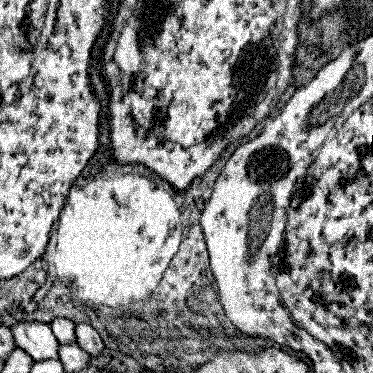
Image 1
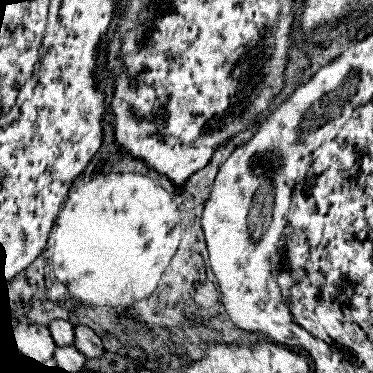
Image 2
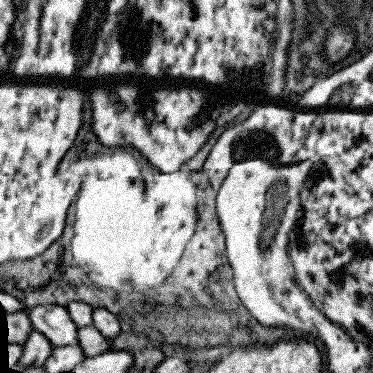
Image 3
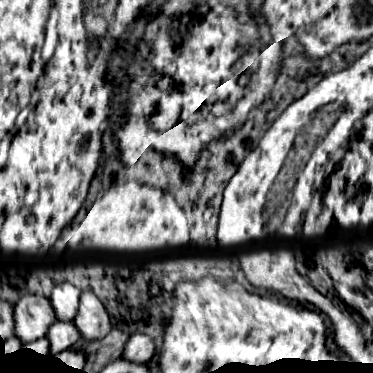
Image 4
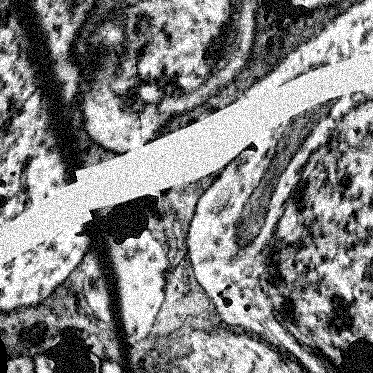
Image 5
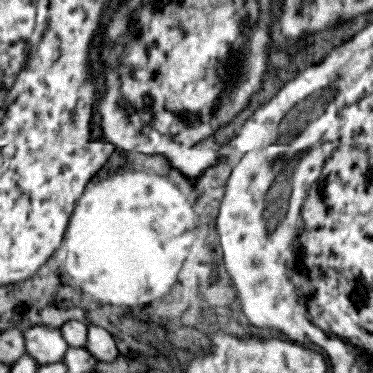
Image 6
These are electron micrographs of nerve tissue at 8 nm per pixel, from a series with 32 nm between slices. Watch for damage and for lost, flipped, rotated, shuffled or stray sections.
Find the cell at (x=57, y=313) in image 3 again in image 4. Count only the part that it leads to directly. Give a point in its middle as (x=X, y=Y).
(x=33, y=317)

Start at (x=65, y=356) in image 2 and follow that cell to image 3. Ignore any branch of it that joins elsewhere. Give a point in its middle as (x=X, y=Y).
(x=94, y=344)

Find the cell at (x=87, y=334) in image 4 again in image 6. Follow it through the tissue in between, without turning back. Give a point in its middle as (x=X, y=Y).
(x=102, y=345)

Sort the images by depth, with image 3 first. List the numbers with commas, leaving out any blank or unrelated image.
3, 1, 2, 6, 5, 4

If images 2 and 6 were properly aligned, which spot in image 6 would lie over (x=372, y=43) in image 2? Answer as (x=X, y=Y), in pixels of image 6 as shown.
(x=357, y=43)

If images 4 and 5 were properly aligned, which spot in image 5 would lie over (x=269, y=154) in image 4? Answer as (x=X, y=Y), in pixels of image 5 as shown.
(x=250, y=162)

